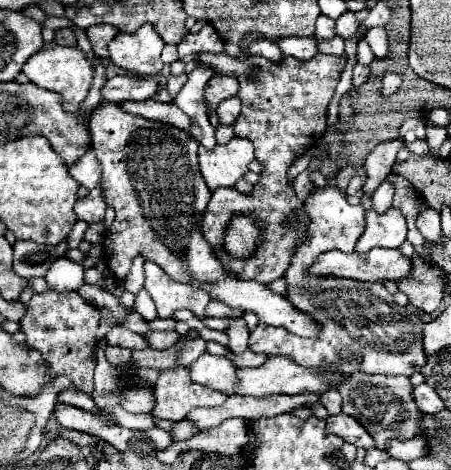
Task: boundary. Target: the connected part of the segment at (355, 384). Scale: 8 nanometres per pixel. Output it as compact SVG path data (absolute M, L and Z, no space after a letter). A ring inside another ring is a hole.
M356 372L338 386L338 392L342 396L342 412L356 418L370 432L370 436L376 440L376 448L382 450L382 444L386 444L390 436L396 436L400 440L420 436L420 410L414 406L414 398L410 396L412 384L406 376L372 376Z

